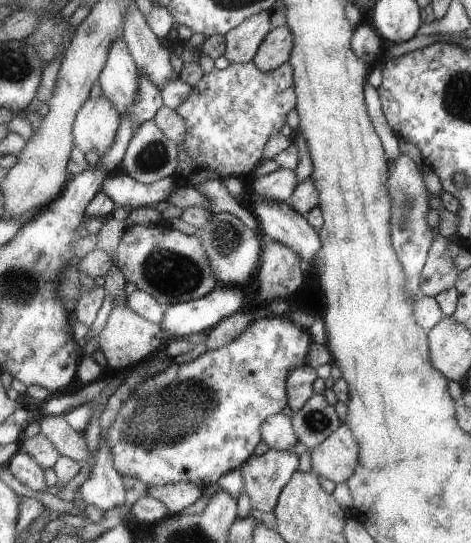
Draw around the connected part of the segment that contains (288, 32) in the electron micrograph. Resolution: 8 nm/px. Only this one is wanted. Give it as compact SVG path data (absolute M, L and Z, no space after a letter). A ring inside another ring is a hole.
M289 26L272 29L260 45L252 62L265 73L275 71L289 62L295 44L293 32Z

